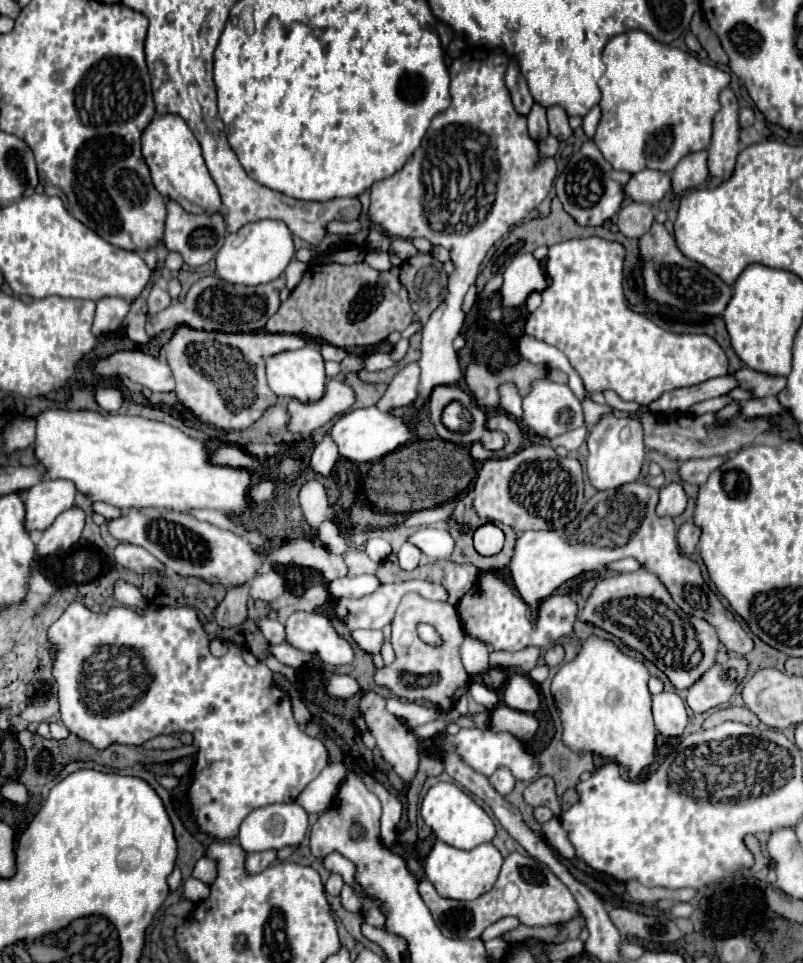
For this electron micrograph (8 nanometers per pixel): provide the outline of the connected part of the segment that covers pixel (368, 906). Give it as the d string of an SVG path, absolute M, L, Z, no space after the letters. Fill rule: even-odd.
M363 896L363 906L365 906L365 920L369 922L369 924L373 924L373 926L377 926L377 928L383 928L383 924L385 924L385 916L379 912L379 908L377 908L377 900L373 900L373 898L369 898L369 896Z

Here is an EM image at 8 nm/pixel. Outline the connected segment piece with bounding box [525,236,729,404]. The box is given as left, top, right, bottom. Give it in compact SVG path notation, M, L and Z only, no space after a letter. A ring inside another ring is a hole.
M597 236L583 238L583 240L567 240L551 246L545 262L545 272L547 276L551 276L549 278L551 284L541 292L543 302L529 316L525 324L525 334L559 348L569 358L577 374L583 378L587 390L601 392L605 388L611 388L617 392L619 398L637 404L649 404L651 400L659 398L663 392L683 388L683 386L693 386L709 378L727 374L729 368L727 356L713 338L705 334L667 332L657 324L653 324L649 318L643 318L643 314L637 314L625 306L625 296L621 286L623 256L625 250L621 244L607 242Z

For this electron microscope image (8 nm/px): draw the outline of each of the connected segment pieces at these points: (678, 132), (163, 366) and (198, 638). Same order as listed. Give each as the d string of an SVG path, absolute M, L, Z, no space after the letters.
M629 30L613 36L603 50L603 62L607 66L605 74L599 80L599 88L603 94L599 106L603 110L603 116L593 142L615 170L629 174L641 172L645 168L673 172L675 164L679 164L683 156L709 148L711 122L715 112L719 110L719 92L731 80L727 72L699 62L689 52L659 44L641 30Z
M119 350L105 358L93 360L93 374L101 376L125 376L153 392L175 390L173 374L167 362L149 356L141 350Z
M73 602L63 616L49 628L49 640L57 646L57 656L55 656L55 666L53 666L53 674L59 686L59 704L61 704L61 720L63 724L69 728L69 732L77 734L81 740L87 740L89 744L93 744L95 748L103 750L109 744L117 742L117 744L133 744L133 746L141 746L143 742L161 736L161 734L177 734L177 732L191 732L195 738L195 744L199 748L197 752L197 766L193 768L193 782L187 790L187 798L191 804L191 812L193 818L199 826L201 832L205 832L207 836L215 838L215 840L231 840L239 834L239 824L245 820L245 816L249 812L253 812L255 808L261 806L269 806L269 804L277 804L277 802L295 802L295 798L301 794L301 790L319 776L319 772L327 766L327 748L323 746L321 740L317 738L309 738L299 724L293 718L291 712L291 702L289 696L279 690L273 684L273 672L259 662L257 666L247 666L243 656L241 656L241 646L229 640L229 652L221 658L215 658L209 652L209 638L195 614L193 608L183 606L183 608L149 608L145 616L139 616L135 610L131 608L111 608L105 614L95 614L91 610L87 610L83 604Z

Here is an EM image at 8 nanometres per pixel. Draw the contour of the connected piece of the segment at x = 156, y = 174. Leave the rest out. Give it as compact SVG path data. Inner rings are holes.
M165 114L155 118L141 136L143 142L143 158L151 170L153 184L159 194L175 200L183 210L191 214L217 214L221 212L221 196L215 180L211 178L201 146L183 118L175 114Z

